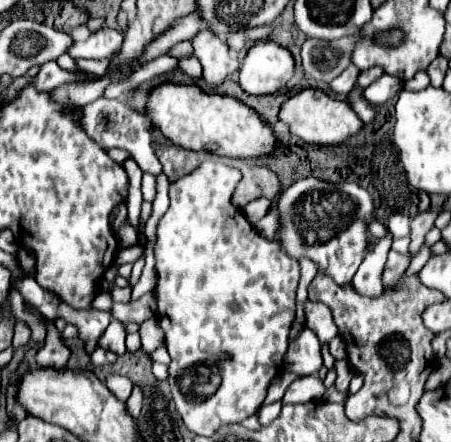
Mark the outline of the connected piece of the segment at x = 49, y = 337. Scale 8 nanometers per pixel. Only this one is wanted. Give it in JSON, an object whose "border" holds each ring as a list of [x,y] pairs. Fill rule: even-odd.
{"border":[[[48,320],[46,324],[46,340],[42,344],[42,348],[36,354],[36,364],[40,368],[66,368],[66,362],[70,358],[70,350],[62,344],[58,330],[54,328],[54,324]]]}

